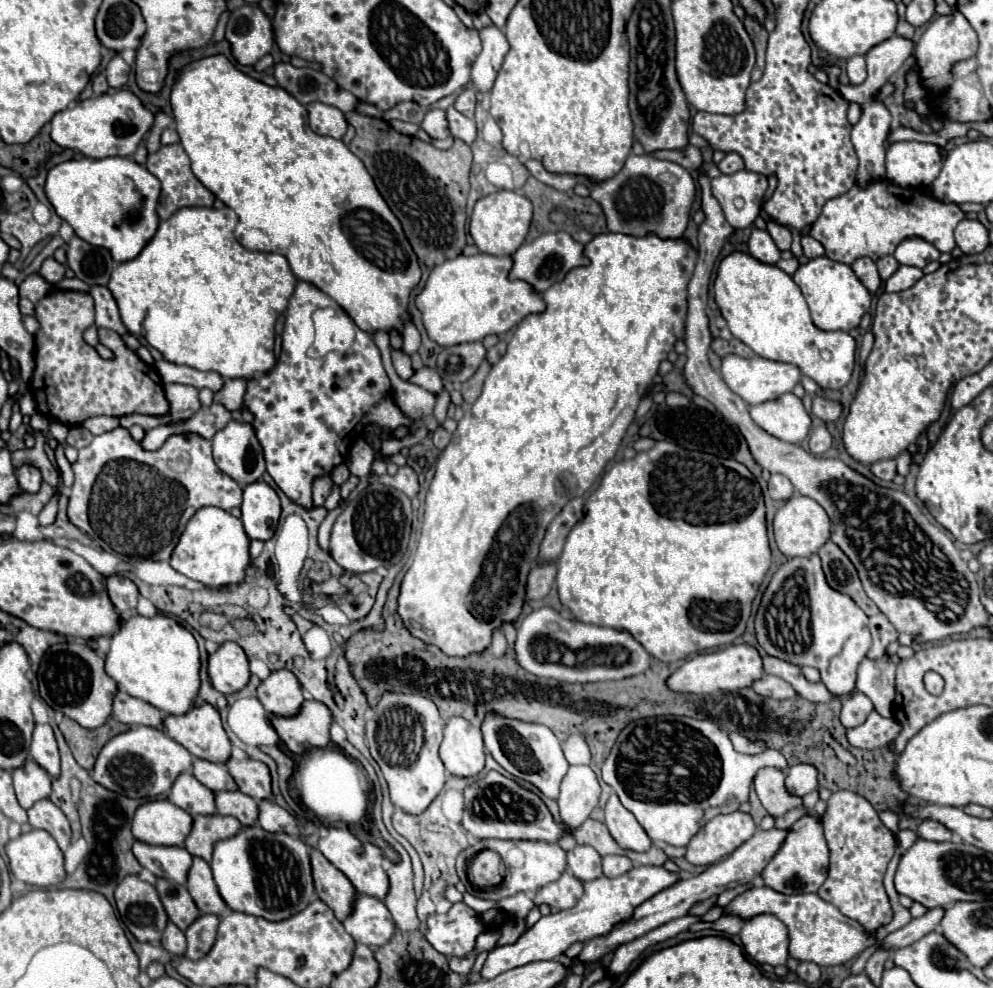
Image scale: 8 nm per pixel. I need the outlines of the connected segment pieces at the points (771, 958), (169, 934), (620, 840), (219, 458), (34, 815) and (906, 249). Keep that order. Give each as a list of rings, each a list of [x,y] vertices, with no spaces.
[[[772,915],[752,917],[740,931],[742,949],[758,965],[786,965],[788,959],[788,933],[782,921]]]
[[[168,923],[164,929],[162,947],[172,955],[184,955],[186,953],[186,937],[174,923]]]
[[[612,795],[606,803],[606,827],[608,827],[612,839],[618,843],[620,849],[644,853],[652,847],[652,841],[646,835],[646,831],[632,817],[632,813],[628,813],[620,805],[616,795]]]
[[[230,421],[212,439],[212,455],[220,471],[230,475],[240,487],[262,479],[264,455],[250,423]]]
[[[50,799],[38,801],[32,809],[28,809],[28,819],[34,829],[48,831],[56,839],[56,843],[62,851],[68,849],[70,837],[72,837],[70,823],[68,823],[66,815]]]
[[[912,237],[912,239],[902,241],[898,245],[898,249],[894,251],[894,257],[900,265],[924,269],[930,261],[938,261],[940,251],[932,243],[928,243],[924,239],[918,239],[918,237]]]

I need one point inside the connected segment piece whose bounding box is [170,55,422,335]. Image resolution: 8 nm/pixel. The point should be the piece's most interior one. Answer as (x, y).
(309, 198)

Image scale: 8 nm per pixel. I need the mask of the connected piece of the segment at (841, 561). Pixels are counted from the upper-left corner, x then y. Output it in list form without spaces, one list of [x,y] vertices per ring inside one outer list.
[[[826,541],[820,551],[818,557],[822,559],[822,569],[826,575],[826,581],[832,589],[836,589],[838,593],[844,593],[848,597],[852,597],[852,601],[866,613],[866,615],[876,615],[878,607],[868,599],[868,595],[862,589],[862,583],[858,579],[858,573],[854,569],[854,565],[850,563],[850,559],[842,553],[842,549],[832,543]]]

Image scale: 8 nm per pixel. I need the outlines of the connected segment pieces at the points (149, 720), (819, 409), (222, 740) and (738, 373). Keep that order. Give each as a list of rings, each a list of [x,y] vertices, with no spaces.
[[[122,689],[114,697],[114,717],[126,725],[162,727],[162,713],[154,705],[136,699]]]
[[[814,395],[814,401],[812,401],[812,413],[822,419],[822,421],[836,421],[840,417],[840,403],[836,401],[830,401],[830,399],[824,399],[820,395]]]
[[[210,703],[192,707],[184,715],[166,715],[164,731],[194,757],[212,763],[226,763],[230,757],[230,739],[220,723],[220,713]]]
[[[724,357],[722,359],[722,377],[726,381],[726,385],[740,395],[748,405],[758,405],[770,399],[776,399],[784,393],[790,393],[802,377],[802,371],[796,365],[790,363],[780,363],[780,361],[770,361],[764,357],[752,357],[752,359],[744,359],[744,357]]]

